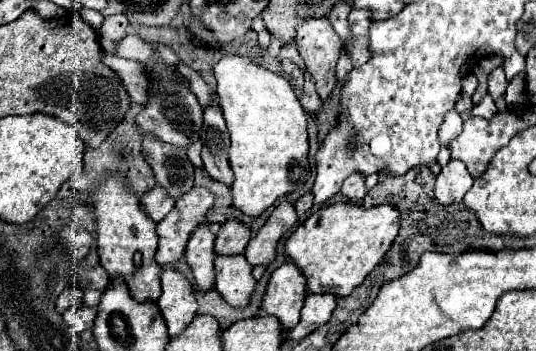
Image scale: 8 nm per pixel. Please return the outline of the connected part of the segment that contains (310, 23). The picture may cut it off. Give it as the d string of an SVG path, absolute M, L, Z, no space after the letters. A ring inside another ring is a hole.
M305 17L297 25L297 51L305 61L305 69L313 75L317 91L325 101L335 87L335 65L341 57L341 39L327 17Z

